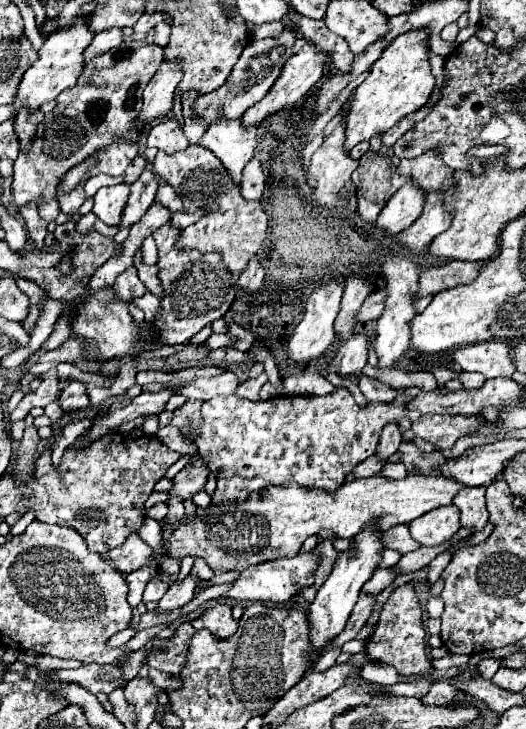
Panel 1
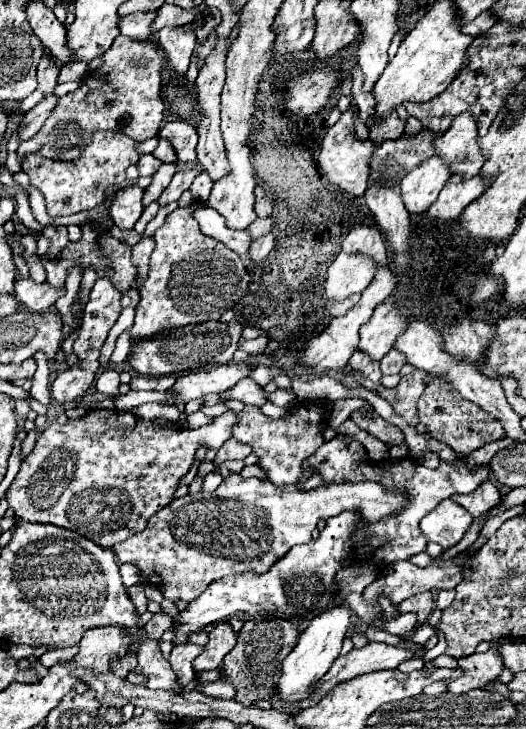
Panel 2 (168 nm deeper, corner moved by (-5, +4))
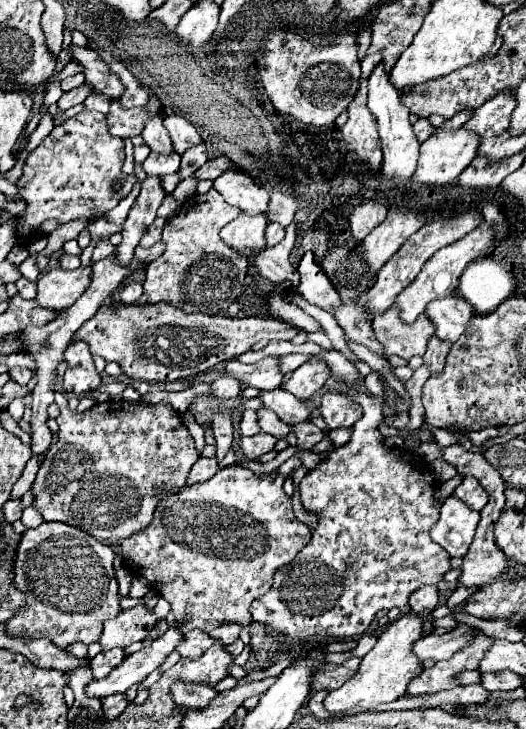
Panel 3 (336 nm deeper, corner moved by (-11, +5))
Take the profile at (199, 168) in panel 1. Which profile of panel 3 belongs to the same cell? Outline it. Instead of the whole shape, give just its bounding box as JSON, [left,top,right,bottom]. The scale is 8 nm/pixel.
[141,115,173,153]

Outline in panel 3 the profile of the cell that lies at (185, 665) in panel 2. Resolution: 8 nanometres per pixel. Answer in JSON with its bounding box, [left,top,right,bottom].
[177,629,215,659]

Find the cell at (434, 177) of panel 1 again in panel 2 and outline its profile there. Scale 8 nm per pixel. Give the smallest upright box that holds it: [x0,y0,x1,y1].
[433,114,481,174]

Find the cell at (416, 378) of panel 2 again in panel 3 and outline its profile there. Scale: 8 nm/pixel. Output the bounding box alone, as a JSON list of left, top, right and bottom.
[423,337,451,373]

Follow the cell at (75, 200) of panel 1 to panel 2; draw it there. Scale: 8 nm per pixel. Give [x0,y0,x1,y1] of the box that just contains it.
[23,132,139,216]

